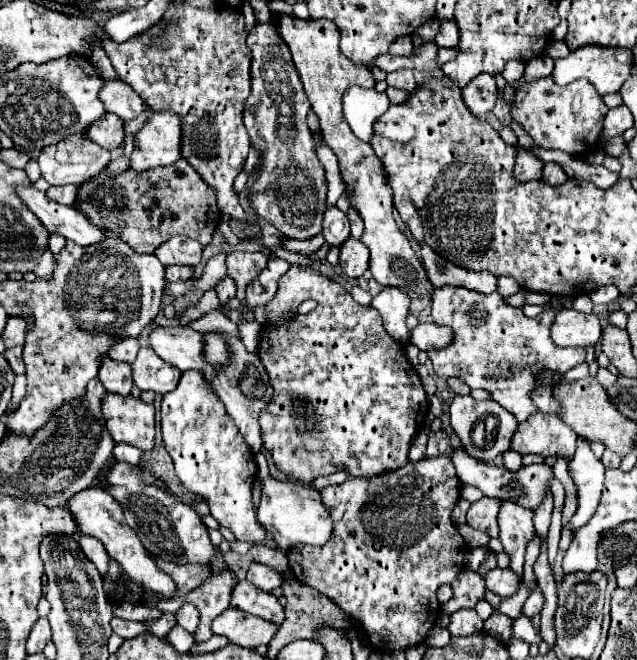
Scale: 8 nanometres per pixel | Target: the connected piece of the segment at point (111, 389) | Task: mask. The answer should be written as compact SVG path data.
M105 357L99 369L99 379L107 389L107 393L117 393L123 397L131 393L133 381L129 365L119 365L119 361L109 361L109 357Z

